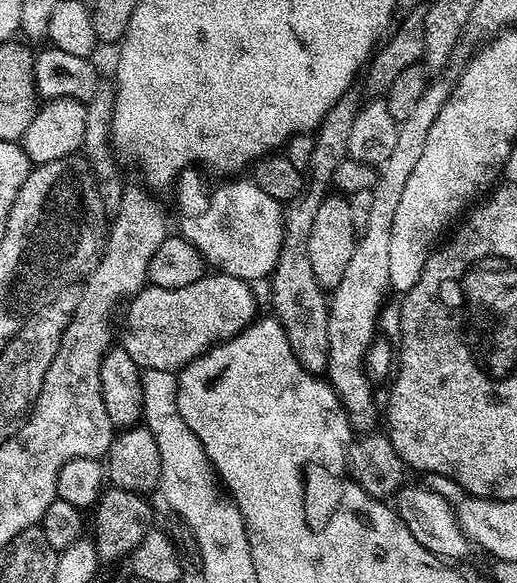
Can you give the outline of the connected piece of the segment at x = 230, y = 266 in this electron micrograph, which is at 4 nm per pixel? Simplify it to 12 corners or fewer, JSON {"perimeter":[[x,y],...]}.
{"perimeter":[[177,177],[178,234],[255,283],[279,260],[283,207],[252,180]]}

